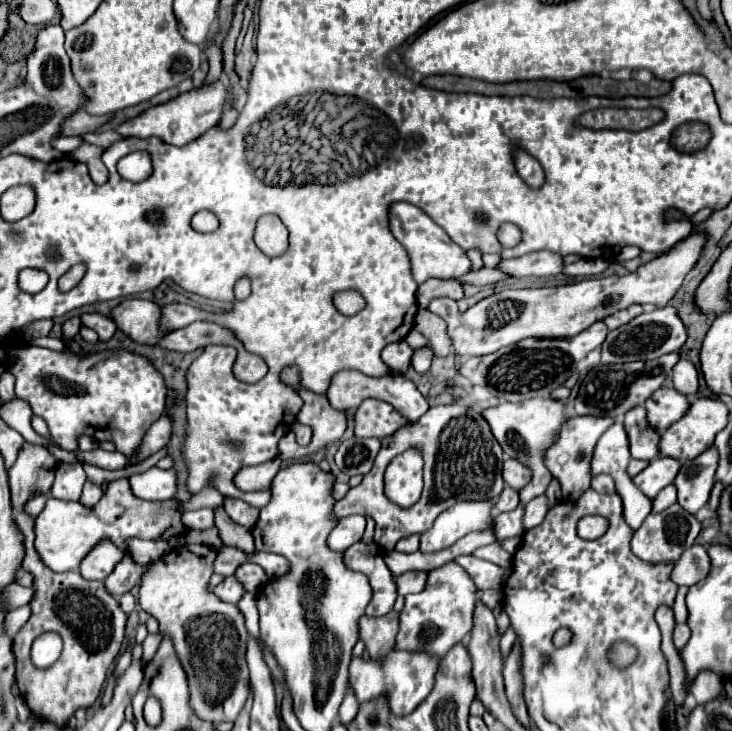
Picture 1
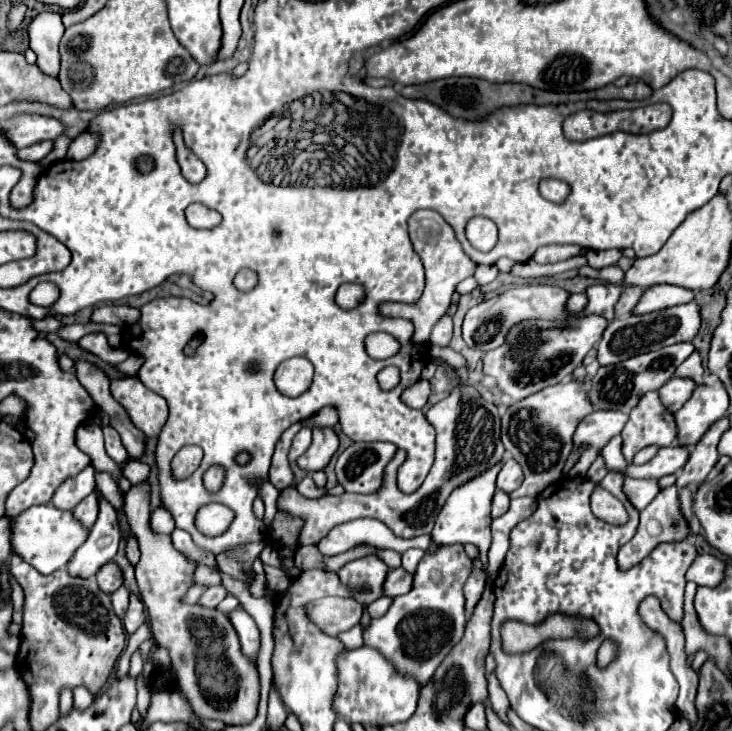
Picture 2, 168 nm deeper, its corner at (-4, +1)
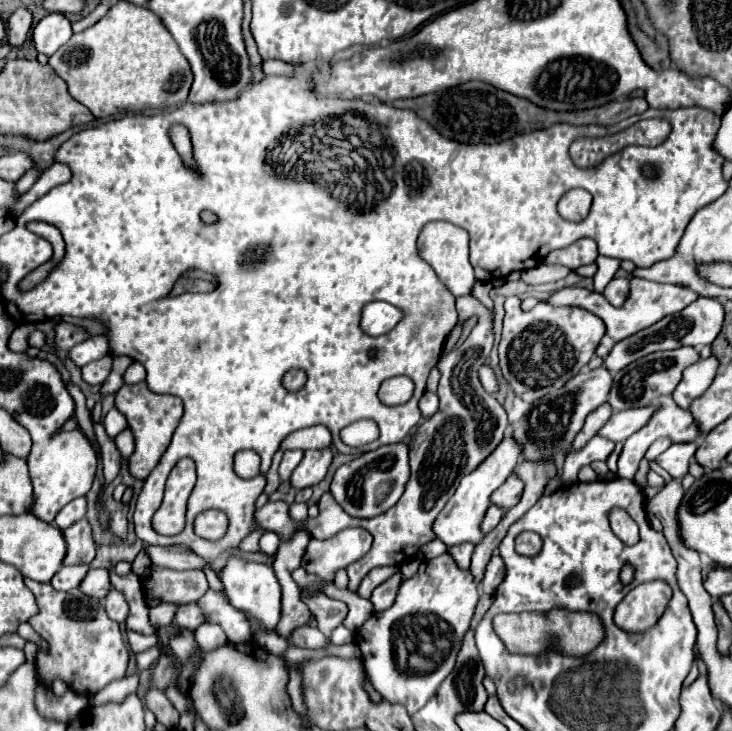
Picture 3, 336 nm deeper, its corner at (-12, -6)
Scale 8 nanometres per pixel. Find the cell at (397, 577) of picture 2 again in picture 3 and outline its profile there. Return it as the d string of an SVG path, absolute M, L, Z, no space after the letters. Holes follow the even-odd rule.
M396 572L394 576L390 576L386 582L382 582L374 592L372 592L372 598L370 602L374 604L374 610L376 612L382 612L386 608L390 608L396 600L396 590L400 588L402 584L402 574Z

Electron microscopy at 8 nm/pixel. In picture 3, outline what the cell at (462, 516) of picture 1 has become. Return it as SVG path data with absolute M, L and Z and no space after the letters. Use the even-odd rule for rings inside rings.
M506 436L502 440L502 444L496 448L496 452L492 452L492 456L488 456L484 460L484 464L480 464L474 472L464 476L456 494L448 500L448 504L444 506L444 510L440 512L440 516L434 522L434 534L446 546L458 546L458 544L464 544L464 542L480 544L480 540L484 540L486 534L482 532L480 524L484 520L484 512L490 506L490 496L512 474L512 468L516 468L518 458L520 458L520 446L510 436Z

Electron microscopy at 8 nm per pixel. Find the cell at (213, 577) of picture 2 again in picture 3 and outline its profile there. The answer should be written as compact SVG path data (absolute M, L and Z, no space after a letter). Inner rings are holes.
M152 568L144 574L144 586L150 606L156 602L188 604L204 596L208 590L208 580L206 574L198 570L176 572L168 568Z

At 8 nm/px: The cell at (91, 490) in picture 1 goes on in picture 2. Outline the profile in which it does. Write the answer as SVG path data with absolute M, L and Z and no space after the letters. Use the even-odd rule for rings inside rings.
M92 493L84 501L80 501L80 505L76 505L76 509L72 513L86 529L90 529L94 525L96 517L98 517L98 499L96 499L96 495Z

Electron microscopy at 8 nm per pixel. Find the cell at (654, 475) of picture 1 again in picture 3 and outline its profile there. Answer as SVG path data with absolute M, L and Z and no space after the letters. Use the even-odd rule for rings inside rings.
M686 442L686 444L672 444L664 454L660 454L656 458L656 464L662 466L666 472L672 474L672 478L682 480L688 474L688 466L692 456L696 454L698 446L694 442Z

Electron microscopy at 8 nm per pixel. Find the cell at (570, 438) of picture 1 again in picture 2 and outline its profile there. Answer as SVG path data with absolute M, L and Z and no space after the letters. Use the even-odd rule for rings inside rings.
M594 411L590 413L576 429L574 435L574 447L576 445L588 445L588 451L580 455L580 461L572 467L572 473L568 477L584 477L590 463L598 455L598 449L602 449L614 435L618 435L628 421L628 415L622 411Z

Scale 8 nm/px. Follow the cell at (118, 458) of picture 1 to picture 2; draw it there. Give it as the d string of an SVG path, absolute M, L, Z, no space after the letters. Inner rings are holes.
M128 461L122 475L132 483L132 485L138 485L142 483L150 473L150 467L144 465L144 463L138 463L138 461Z

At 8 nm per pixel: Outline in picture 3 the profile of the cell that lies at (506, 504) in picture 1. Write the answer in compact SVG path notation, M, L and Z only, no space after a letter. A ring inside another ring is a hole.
M492 504L492 506L488 508L488 512L486 512L486 516L484 516L482 530L484 530L484 532L492 532L492 528L496 528L496 524L502 520L502 516L504 516L504 510L502 510L500 506Z

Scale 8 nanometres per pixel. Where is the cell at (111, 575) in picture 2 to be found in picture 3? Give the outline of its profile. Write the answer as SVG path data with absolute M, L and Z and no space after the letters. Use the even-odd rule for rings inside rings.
M94 568L94 570L90 570L90 572L86 574L86 578L82 580L80 590L82 590L86 596L104 600L104 596L112 590L110 572L108 572L106 568Z

